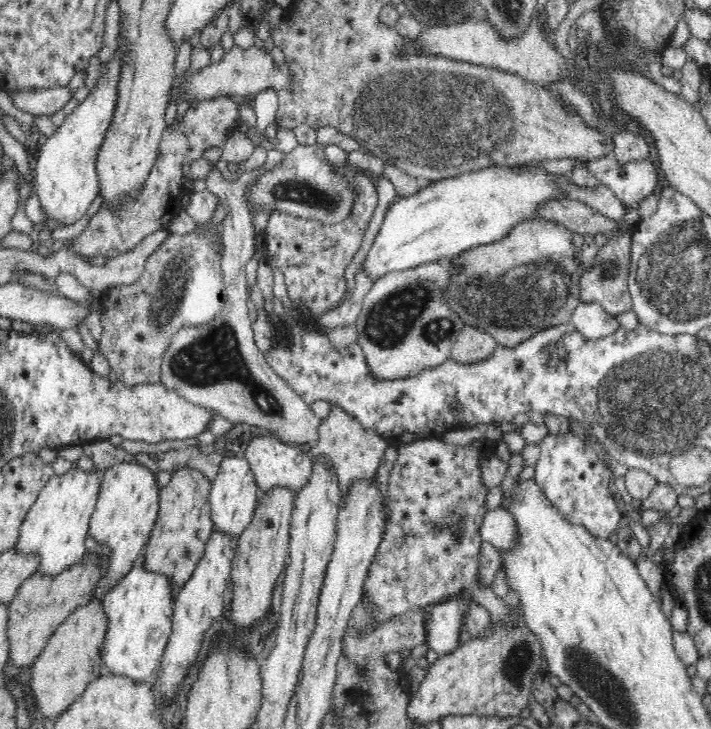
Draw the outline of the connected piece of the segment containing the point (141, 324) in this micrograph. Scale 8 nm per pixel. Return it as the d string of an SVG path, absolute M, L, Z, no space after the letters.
M196 231L185 235L170 233L147 258L142 276L134 284L114 285L100 297L103 307L100 314L103 333L99 346L114 373L113 379L122 381L128 386L160 382L163 356L174 336L182 328L198 327L214 320L222 310L225 300L224 290L221 256L214 235L212 233L196 235Z

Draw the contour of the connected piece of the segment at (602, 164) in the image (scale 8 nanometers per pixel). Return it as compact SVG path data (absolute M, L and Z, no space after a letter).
M609 155L600 159L594 159L593 161L585 161L585 167L600 184L606 185L612 189L612 192L616 193L616 197L620 199L620 203L624 203L626 210L624 210L622 220L631 227L636 226L641 220L639 216L640 202L652 194L654 188L656 188L656 184L658 184L658 168L656 168L656 164L652 162L652 159L648 157L646 159L619 163L612 155Z

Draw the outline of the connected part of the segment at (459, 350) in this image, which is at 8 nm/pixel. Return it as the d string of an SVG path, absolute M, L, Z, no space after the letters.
M464 325L455 343L450 358L458 363L480 363L486 361L497 348L496 340L485 331Z

